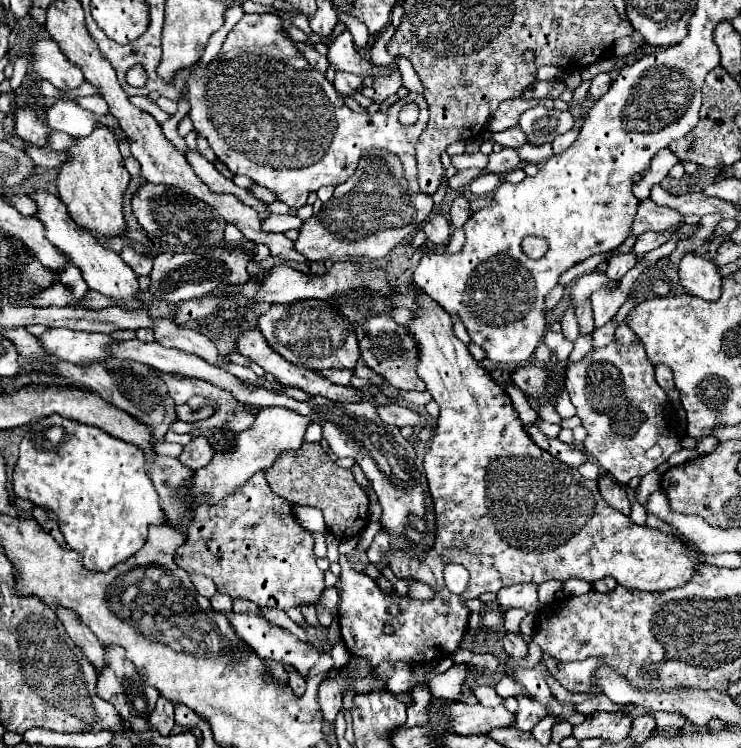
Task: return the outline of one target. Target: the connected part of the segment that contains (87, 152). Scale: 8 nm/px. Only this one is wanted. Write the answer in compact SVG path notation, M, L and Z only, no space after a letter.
M94 131L90 137L78 139L78 143L66 149L66 153L70 159L64 167L60 167L58 191L72 219L76 219L76 223L92 233L96 239L126 235L128 223L124 219L122 197L128 189L130 175L124 167L124 159L118 151L116 139L112 139L108 131Z

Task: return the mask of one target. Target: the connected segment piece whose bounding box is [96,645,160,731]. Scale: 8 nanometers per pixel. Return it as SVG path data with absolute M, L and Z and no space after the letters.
M108 645L106 647L104 667L98 671L96 693L104 701L112 703L116 707L116 711L120 713L120 717L132 723L132 729L136 729L136 731L148 731L150 729L148 727L148 717L154 711L156 699L160 697L160 693L154 687L150 687L144 679L140 679L134 663L124 657L124 649L122 647L116 647L116 645Z

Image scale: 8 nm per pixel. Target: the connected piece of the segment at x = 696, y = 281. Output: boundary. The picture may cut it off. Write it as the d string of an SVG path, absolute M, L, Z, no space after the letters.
M686 253L678 267L680 285L688 295L700 297L704 301L718 301L722 295L722 275L718 267L694 253Z

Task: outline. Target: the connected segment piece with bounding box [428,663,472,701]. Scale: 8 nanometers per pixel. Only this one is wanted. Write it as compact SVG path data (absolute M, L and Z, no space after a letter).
M460 663L460 665L452 665L446 673L434 677L428 681L430 689L432 689L432 697L436 699L446 699L446 701L460 701L460 687L464 683L466 673L472 669L470 663Z

